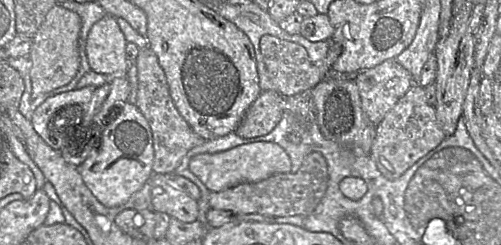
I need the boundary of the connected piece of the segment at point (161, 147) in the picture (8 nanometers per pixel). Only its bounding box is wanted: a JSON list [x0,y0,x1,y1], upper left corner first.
[136,47,206,175]

